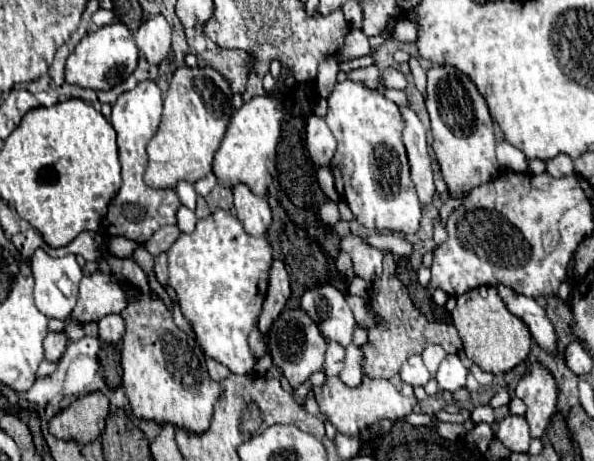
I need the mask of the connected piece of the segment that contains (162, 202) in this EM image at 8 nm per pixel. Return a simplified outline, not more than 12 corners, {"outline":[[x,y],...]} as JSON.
{"outline":[[141,81],[113,105],[123,185],[101,233],[137,243],[177,225],[175,191],[143,181],[163,97]]}

